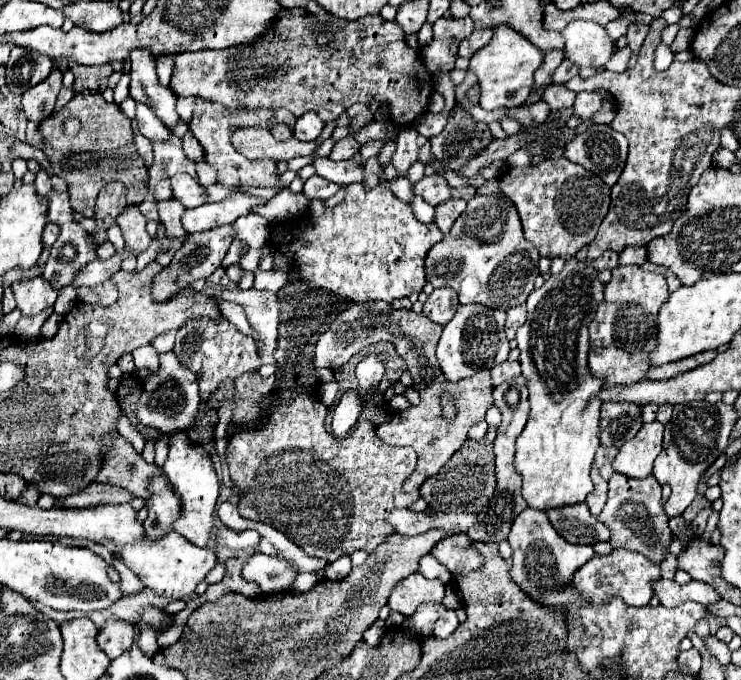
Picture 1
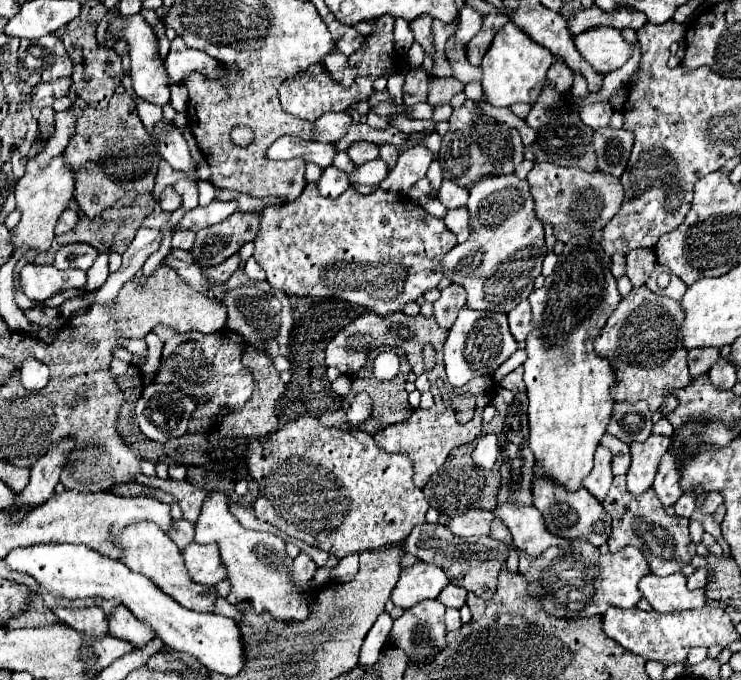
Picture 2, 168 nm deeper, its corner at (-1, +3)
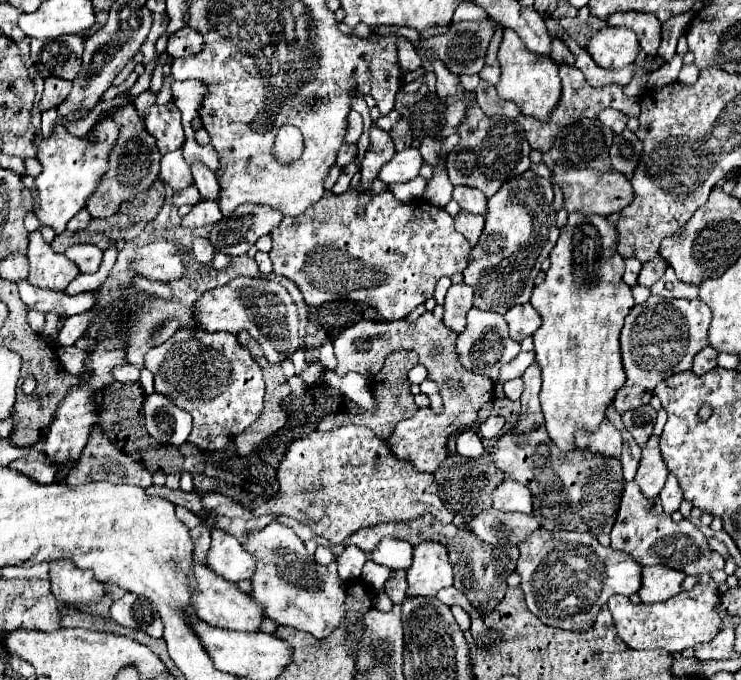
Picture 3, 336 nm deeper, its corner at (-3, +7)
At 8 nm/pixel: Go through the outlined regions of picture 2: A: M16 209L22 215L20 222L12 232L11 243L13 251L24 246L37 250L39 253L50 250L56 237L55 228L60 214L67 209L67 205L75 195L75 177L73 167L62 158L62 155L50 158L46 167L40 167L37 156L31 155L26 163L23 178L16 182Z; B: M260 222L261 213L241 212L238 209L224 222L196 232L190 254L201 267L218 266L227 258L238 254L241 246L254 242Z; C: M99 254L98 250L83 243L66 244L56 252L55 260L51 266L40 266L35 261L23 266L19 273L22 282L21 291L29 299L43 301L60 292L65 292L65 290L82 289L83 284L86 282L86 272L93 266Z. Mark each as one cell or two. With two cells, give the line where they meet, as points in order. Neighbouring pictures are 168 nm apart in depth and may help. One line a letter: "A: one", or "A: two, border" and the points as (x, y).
A: one
B: one
C: two, border (52, 265), (59, 269), (75, 268), (82, 269), (85, 272)

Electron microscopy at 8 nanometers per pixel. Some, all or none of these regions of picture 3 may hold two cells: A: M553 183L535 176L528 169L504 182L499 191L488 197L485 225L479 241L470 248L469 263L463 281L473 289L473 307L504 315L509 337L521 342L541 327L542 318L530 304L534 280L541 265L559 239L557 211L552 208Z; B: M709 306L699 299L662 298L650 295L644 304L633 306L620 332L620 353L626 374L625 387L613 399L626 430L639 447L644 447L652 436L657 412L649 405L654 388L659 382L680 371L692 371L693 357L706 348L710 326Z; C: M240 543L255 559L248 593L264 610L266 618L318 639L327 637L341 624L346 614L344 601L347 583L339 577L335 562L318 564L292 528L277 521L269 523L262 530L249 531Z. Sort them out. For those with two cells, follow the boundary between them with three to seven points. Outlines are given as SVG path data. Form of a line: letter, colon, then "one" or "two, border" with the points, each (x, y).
A: two, border (529, 302), (513, 305), (504, 315)
B: two, border (648, 403), (642, 403), (620, 413)
C: one

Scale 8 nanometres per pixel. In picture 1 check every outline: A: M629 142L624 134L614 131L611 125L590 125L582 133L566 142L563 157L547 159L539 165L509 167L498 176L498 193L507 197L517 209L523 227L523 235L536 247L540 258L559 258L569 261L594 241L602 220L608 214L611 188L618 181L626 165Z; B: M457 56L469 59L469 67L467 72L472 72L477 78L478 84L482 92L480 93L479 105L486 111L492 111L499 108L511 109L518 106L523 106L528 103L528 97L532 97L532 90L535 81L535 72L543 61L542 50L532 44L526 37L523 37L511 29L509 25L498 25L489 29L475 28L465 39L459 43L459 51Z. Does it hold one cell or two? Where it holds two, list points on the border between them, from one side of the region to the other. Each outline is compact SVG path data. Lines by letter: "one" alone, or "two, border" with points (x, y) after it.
A: two, border (563, 157), (581, 164), (587, 170), (597, 175), (610, 188)
B: two, border (493, 28), (491, 39), (469, 60)

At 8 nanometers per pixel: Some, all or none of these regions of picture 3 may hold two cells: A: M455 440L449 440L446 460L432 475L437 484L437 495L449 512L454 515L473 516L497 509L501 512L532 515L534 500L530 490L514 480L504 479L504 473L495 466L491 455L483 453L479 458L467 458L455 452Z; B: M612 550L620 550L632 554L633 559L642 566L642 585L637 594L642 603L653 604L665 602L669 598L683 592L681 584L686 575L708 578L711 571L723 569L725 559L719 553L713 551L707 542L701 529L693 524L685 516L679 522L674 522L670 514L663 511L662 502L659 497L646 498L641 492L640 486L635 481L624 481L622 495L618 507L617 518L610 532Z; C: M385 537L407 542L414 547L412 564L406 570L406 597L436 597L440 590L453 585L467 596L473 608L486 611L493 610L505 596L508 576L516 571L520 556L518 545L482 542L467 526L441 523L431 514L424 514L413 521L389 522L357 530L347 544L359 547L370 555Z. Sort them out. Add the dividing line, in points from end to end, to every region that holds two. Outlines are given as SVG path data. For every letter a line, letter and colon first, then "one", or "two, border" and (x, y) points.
A: two, border (504, 479), (491, 494), (492, 508)
B: two, border (642, 567), (644, 565), (662, 564), (678, 569), (686, 574)
C: two, border (414, 547), (422, 541), (438, 541), (446, 550), (453, 584)

